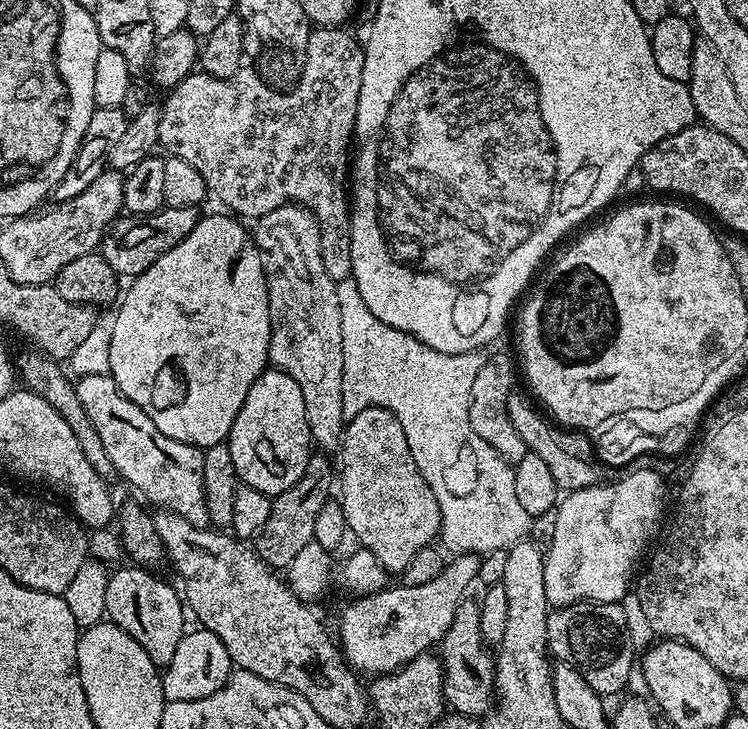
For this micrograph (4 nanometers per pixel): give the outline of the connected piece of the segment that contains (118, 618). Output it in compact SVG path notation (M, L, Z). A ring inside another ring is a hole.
M127 566L113 571L108 577L106 586L106 616L111 623L118 625L146 654L150 654L150 662L158 666L167 666L170 658L174 658L174 650L178 650L178 642L182 642L186 631L184 616L186 604L181 593L176 592L164 580L155 576L156 572L147 567Z

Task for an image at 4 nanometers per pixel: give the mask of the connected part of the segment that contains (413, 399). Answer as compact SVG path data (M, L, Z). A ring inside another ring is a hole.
M351 278L339 281L336 285L336 293L338 294L338 310L342 314L342 410L344 415L351 418L358 415L362 410L375 406L388 408L398 418L398 422L402 422L402 430L406 434L406 442L410 446L410 454L414 454L414 466L418 466L422 478L426 478L430 490L434 490L434 498L438 498L438 508L440 510L439 543L445 549L448 547L449 553L452 554L462 552L483 554L493 552L494 550L510 549L519 540L525 539L529 535L534 517L526 513L525 508L521 507L521 503L518 502L517 491L514 490L514 467L502 458L502 454L498 454L498 450L494 450L494 446L482 442L482 438L478 438L478 434L474 434L474 426L470 426L470 386L474 386L474 377L478 375L478 370L482 370L486 359L485 353L477 350L474 352L463 352L457 356L454 354L442 354L438 350L426 346L421 340L410 335L410 333L394 330L394 326L386 326L386 322L380 322L378 318L374 318L374 314L370 312L370 306L366 306L366 302L362 302L362 294L358 294L356 281Z

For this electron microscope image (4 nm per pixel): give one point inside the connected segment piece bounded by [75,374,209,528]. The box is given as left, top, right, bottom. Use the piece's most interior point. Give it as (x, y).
(168, 473)

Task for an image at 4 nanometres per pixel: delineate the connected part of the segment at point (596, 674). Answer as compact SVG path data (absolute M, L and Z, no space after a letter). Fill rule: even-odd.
M581 602L568 604L565 608L552 608L546 622L549 653L559 663L574 666L586 678L596 693L611 698L615 692L628 688L638 655L630 634L623 603L593 604Z

